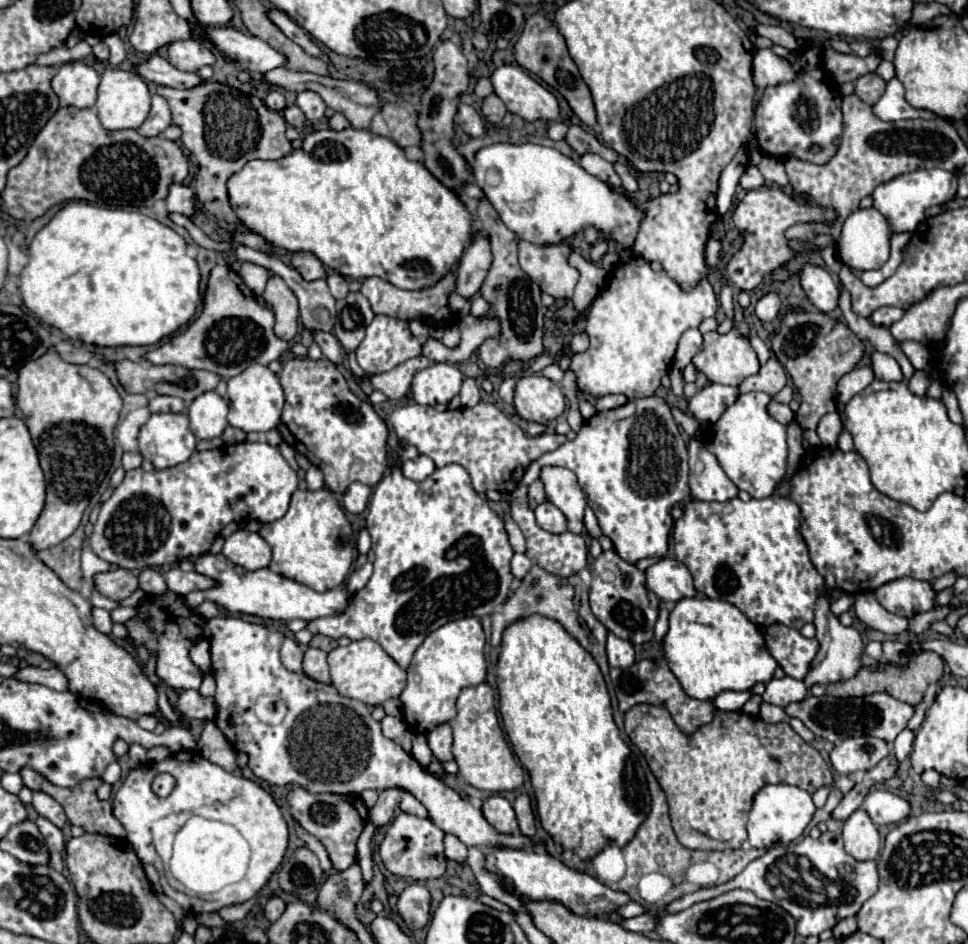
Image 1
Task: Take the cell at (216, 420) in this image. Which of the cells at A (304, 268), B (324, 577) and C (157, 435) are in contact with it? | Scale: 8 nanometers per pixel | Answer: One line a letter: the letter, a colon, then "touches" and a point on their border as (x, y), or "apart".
A: apart
B: apart
C: touches (190, 427)

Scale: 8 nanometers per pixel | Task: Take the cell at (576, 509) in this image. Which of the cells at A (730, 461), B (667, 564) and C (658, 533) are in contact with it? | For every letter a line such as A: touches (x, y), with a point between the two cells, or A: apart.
A: apart
B: apart
C: touches (572, 472)

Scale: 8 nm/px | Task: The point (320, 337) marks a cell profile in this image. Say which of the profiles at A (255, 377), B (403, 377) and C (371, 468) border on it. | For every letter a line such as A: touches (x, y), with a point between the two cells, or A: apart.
A: apart
B: apart
C: touches (331, 361)

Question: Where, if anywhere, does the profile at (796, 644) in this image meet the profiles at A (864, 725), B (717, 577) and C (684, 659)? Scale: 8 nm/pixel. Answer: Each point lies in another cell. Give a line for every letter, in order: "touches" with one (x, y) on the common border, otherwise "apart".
A: apart
B: touches (781, 624)
C: touches (767, 650)

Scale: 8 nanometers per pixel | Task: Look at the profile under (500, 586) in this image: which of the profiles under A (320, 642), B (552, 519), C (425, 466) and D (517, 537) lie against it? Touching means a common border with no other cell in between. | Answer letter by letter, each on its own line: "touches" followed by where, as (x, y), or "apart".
A: touches (326, 635)
B: apart
C: touches (415, 480)
D: touches (507, 534)

